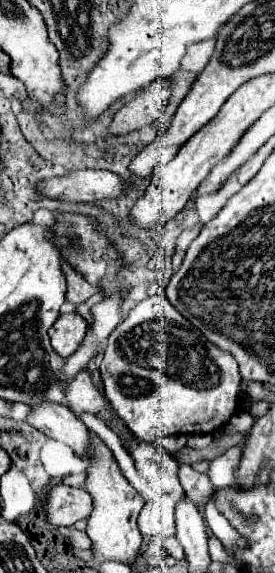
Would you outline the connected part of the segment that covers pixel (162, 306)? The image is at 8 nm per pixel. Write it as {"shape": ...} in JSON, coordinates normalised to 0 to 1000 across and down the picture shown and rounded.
{"shape":[[[556,515],[498,529],[462,553],[396,585],[375,630],[360,637],[375,658],[382,693],[411,717],[447,731],[462,749],[513,770],[556,773],[593,759],[695,759],[695,756],[775,756],[818,745],[818,738],[869,717],[876,654],[862,630],[840,616],[782,609],[724,574],[709,574],[615,525],[600,515]]]}

